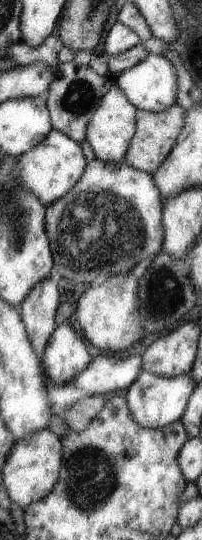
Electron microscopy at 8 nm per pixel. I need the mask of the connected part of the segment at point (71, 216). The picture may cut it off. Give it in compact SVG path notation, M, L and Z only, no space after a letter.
M89 160L79 180L63 196L44 204L44 229L45 236L48 236L53 272L73 282L91 282L99 274L129 273L139 260L158 255L163 236L162 203L149 173L122 162Z

